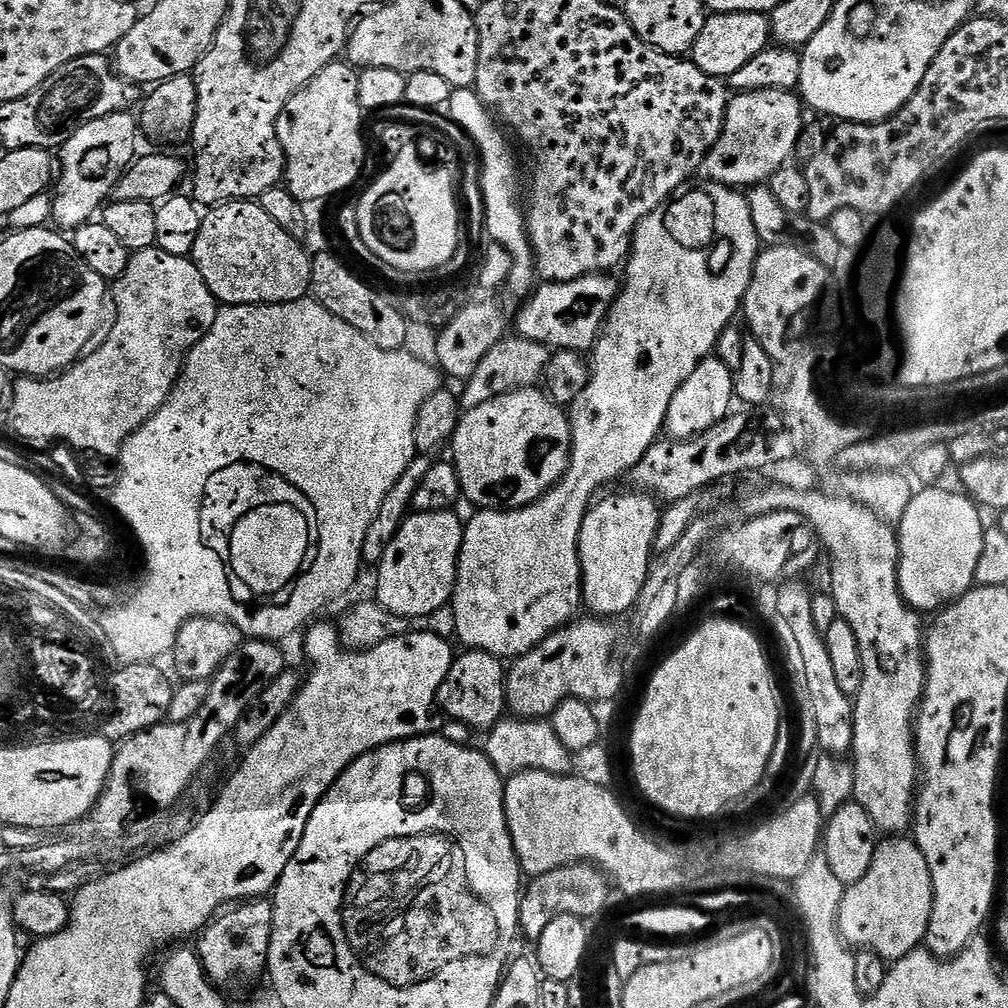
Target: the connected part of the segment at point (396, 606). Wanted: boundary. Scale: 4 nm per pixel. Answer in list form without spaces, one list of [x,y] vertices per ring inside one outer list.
[[[455,511],[418,512],[409,515],[391,541],[376,568],[378,588],[375,602],[390,614],[404,616],[416,622],[418,618],[433,616],[440,608],[449,607],[452,590],[456,587],[456,563],[460,557],[460,546],[464,537],[464,524],[456,517]]]

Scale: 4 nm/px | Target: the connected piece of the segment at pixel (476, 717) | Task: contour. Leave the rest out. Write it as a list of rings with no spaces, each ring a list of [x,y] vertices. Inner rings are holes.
[[[464,650],[453,659],[450,670],[440,687],[438,697],[439,707],[444,707],[444,712],[452,720],[465,724],[468,728],[484,728],[491,730],[499,724],[506,712],[506,701],[504,699],[504,678],[506,675],[506,664],[503,659],[489,652],[478,652],[475,650]]]

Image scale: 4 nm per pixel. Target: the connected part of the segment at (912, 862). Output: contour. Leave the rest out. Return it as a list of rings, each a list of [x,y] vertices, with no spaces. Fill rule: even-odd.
[[[884,838],[876,845],[870,870],[858,882],[845,887],[834,919],[845,945],[874,951],[884,961],[895,962],[924,944],[933,898],[930,866],[926,866],[926,858],[915,839]]]

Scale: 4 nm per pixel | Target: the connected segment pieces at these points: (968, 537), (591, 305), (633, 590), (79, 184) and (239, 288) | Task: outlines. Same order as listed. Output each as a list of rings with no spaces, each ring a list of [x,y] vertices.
[[[926,486],[911,498],[910,505],[898,522],[899,538],[899,588],[910,608],[939,611],[973,587],[976,579],[979,555],[982,554],[982,538],[985,521],[982,522],[981,509],[971,497],[959,491],[942,490],[940,486]]]
[[[597,274],[583,276],[565,284],[541,283],[523,301],[524,309],[517,314],[516,320],[514,316],[515,335],[522,340],[544,344],[550,350],[591,353],[600,335],[600,327],[616,301],[618,284],[612,278],[608,274]]]
[[[631,494],[632,496],[608,496],[605,500],[597,499],[588,514],[584,516],[582,530],[578,538],[578,558],[580,559],[580,594],[585,609],[589,608],[596,618],[612,618],[608,616],[624,616],[633,611],[640,600],[642,586],[652,567],[658,522],[661,505],[647,494]]]
[[[128,110],[115,112],[106,118],[98,118],[97,120],[86,122],[81,128],[77,128],[76,133],[65,142],[63,148],[59,149],[58,179],[54,184],[51,218],[51,223],[57,229],[65,230],[64,228],[68,228],[67,230],[75,230],[89,223],[95,217],[92,215],[95,212],[97,215],[103,209],[109,197],[111,197],[118,178],[122,178],[122,174],[130,167],[133,160],[136,159],[138,155],[138,149],[136,149],[138,120],[133,113],[132,116],[130,113],[131,111]]]
[[[230,200],[203,213],[190,258],[221,305],[289,304],[305,299],[312,286],[312,256],[302,245],[257,201]]]

